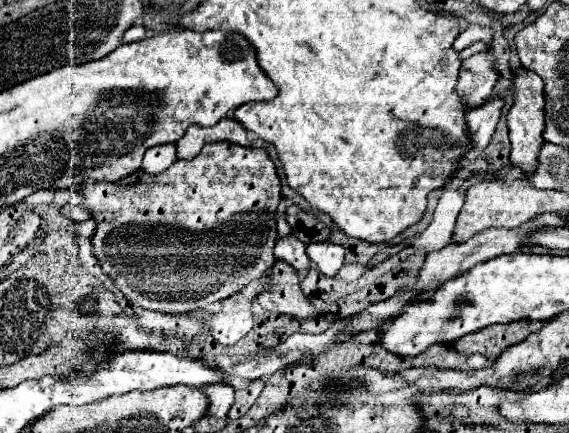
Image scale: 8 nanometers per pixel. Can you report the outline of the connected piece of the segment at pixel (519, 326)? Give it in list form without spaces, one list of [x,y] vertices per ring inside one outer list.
[[[520,321],[520,323],[510,323],[510,325],[490,325],[484,327],[480,333],[470,333],[468,337],[462,337],[460,341],[454,341],[452,347],[458,353],[464,355],[474,355],[480,353],[488,357],[490,361],[496,361],[504,349],[508,349],[514,343],[520,343],[524,335],[540,329],[544,323],[542,321]]]

